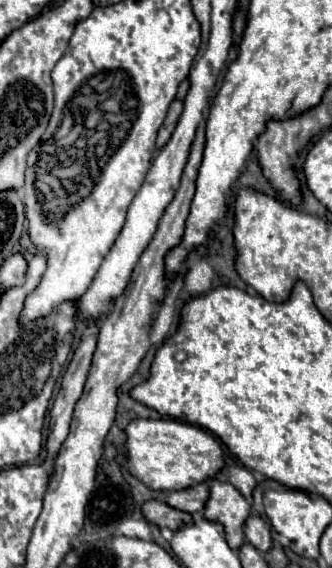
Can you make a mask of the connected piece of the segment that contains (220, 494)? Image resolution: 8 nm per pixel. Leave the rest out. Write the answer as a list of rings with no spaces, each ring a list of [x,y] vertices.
[[[217,479],[209,481],[211,497],[205,505],[205,517],[209,521],[219,521],[227,531],[227,543],[231,549],[241,549],[245,543],[243,523],[251,515],[249,501],[229,483],[221,483]]]

